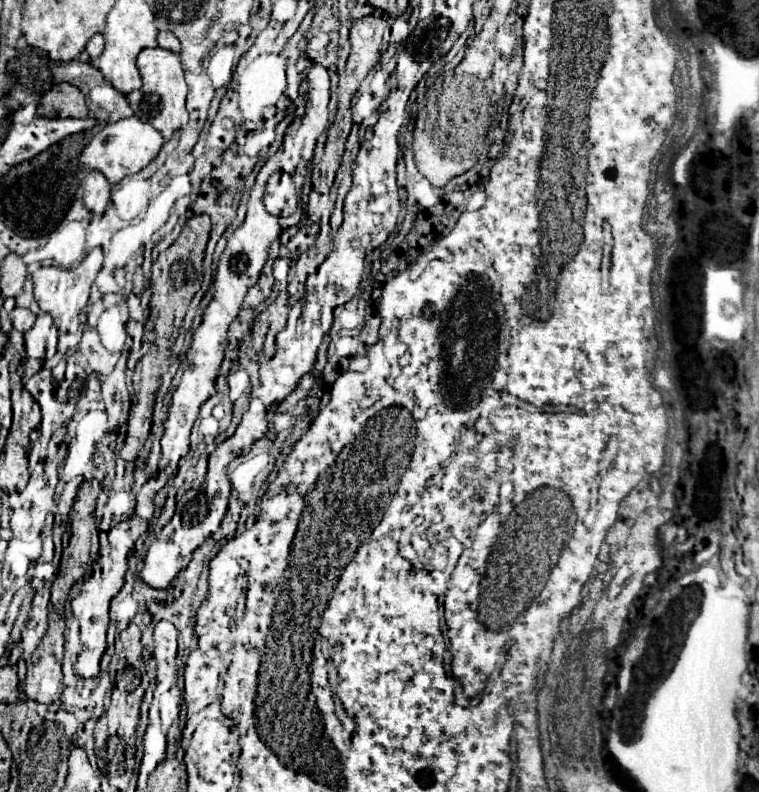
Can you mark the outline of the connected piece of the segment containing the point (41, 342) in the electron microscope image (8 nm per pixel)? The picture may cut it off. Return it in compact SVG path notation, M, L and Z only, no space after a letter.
M41 313L33 325L33 329L29 329L25 333L25 349L27 355L31 359L41 359L45 355L45 341L49 335L49 329L53 325L53 319L49 313Z

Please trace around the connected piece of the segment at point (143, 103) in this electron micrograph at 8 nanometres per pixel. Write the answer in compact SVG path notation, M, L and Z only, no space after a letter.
M153 47L153 49L143 49L137 57L137 67L143 79L141 89L131 91L127 95L127 101L139 119L147 119L167 141L177 129L181 129L187 123L187 107L185 107L185 97L187 97L187 83L183 77L183 65L177 53Z

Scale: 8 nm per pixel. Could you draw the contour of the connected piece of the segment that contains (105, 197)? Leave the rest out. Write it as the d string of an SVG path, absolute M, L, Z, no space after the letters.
M87 171L83 177L83 203L89 211L93 213L103 213L109 205L109 191L111 191L111 183L107 181L107 177L101 171Z

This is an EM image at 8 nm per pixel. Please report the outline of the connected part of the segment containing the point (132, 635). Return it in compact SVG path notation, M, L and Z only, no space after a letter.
M130 624L120 633L119 637L124 644L127 664L131 667L138 668L141 663L141 653L143 651L140 629L136 625Z

